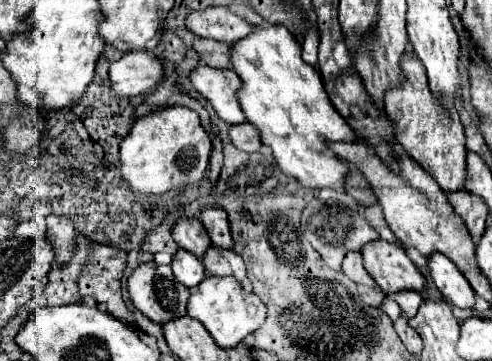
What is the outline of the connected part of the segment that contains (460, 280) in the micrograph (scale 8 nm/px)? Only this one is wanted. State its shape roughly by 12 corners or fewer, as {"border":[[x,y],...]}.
{"border":[[430,254],[428,274],[444,300],[474,306],[474,290],[444,254]]}

